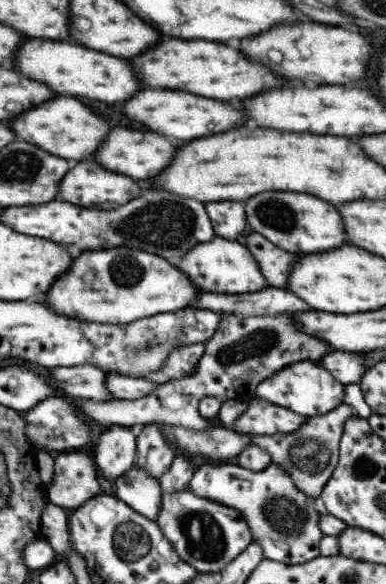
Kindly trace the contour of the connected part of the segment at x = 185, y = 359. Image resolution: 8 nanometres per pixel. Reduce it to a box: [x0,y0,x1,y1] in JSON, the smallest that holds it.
[142,343,204,383]

